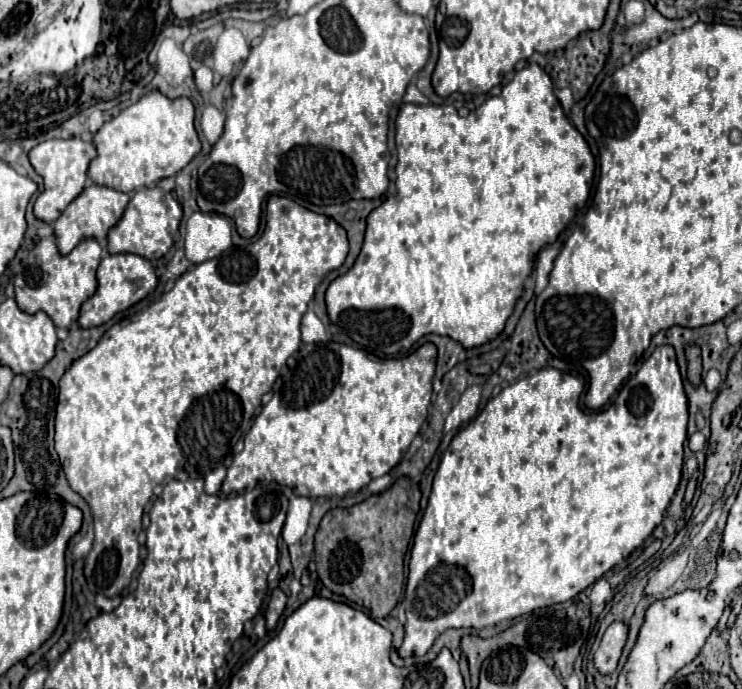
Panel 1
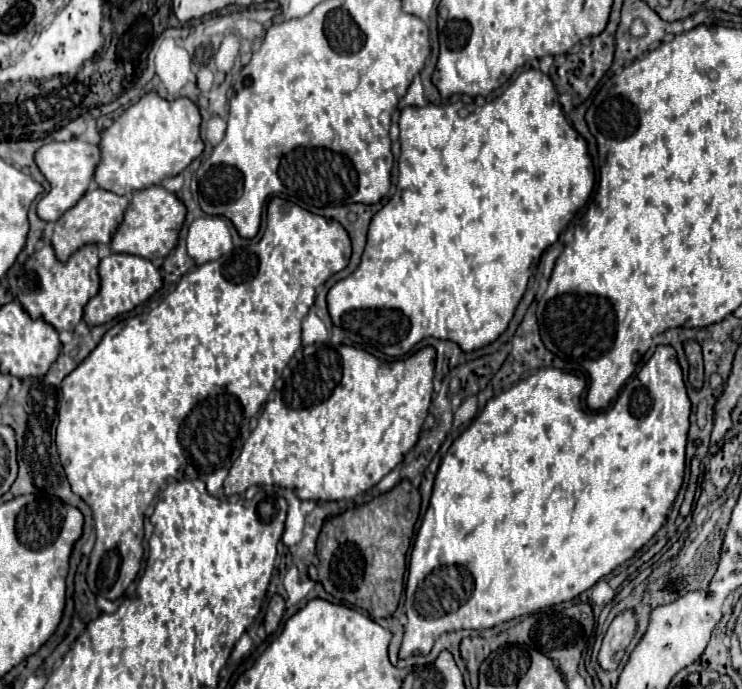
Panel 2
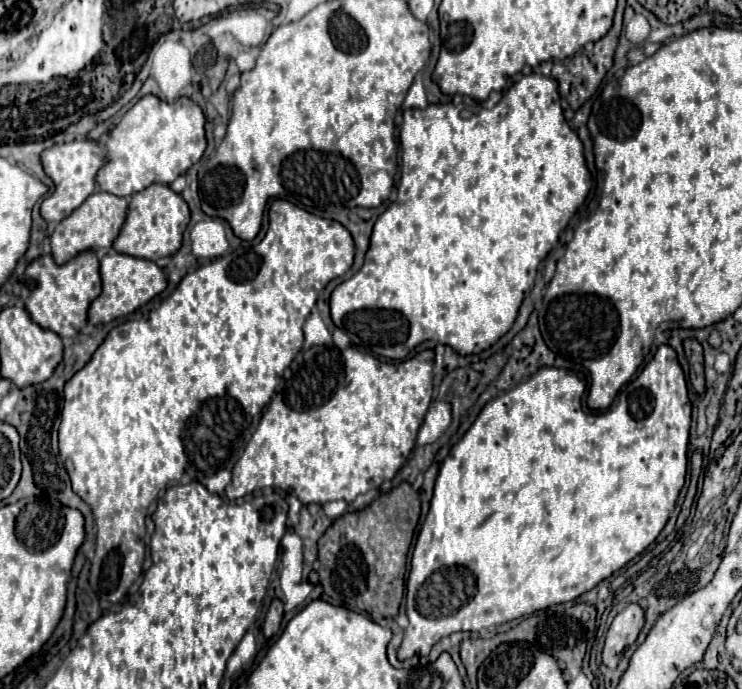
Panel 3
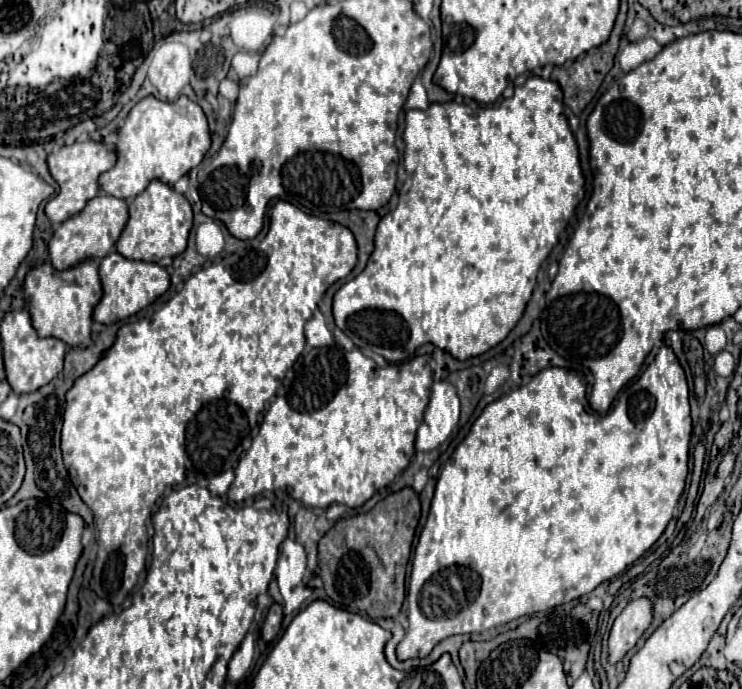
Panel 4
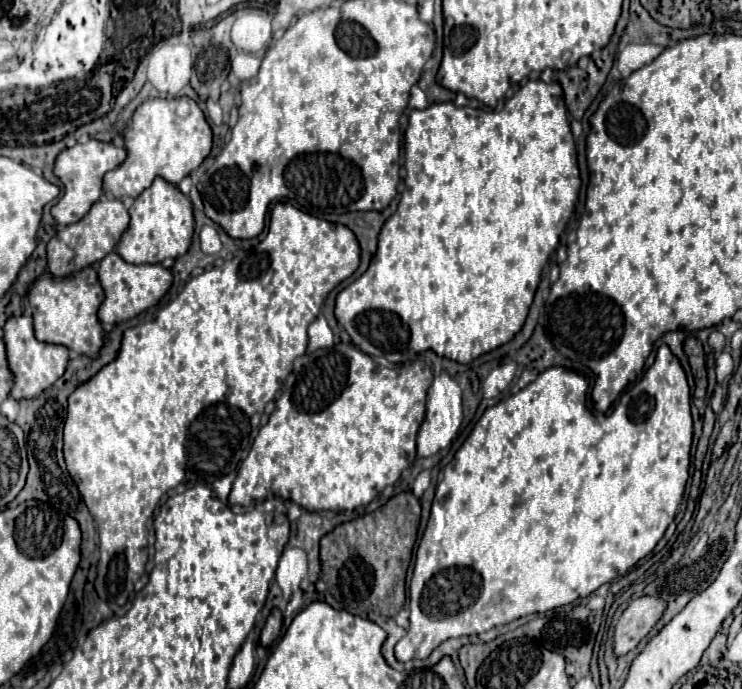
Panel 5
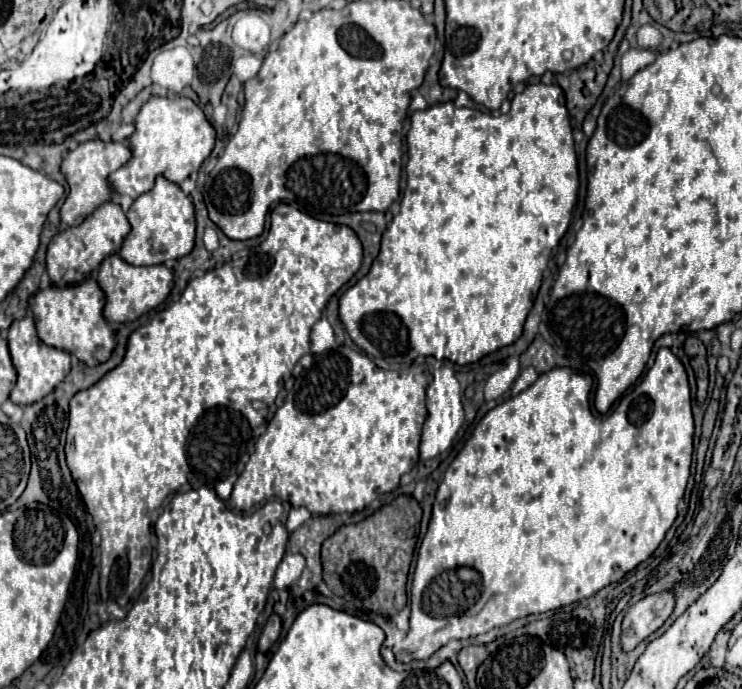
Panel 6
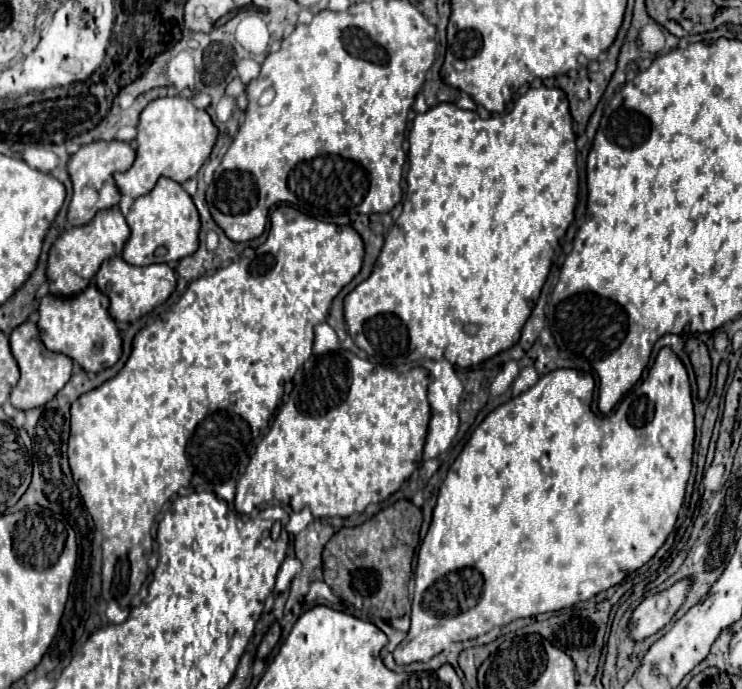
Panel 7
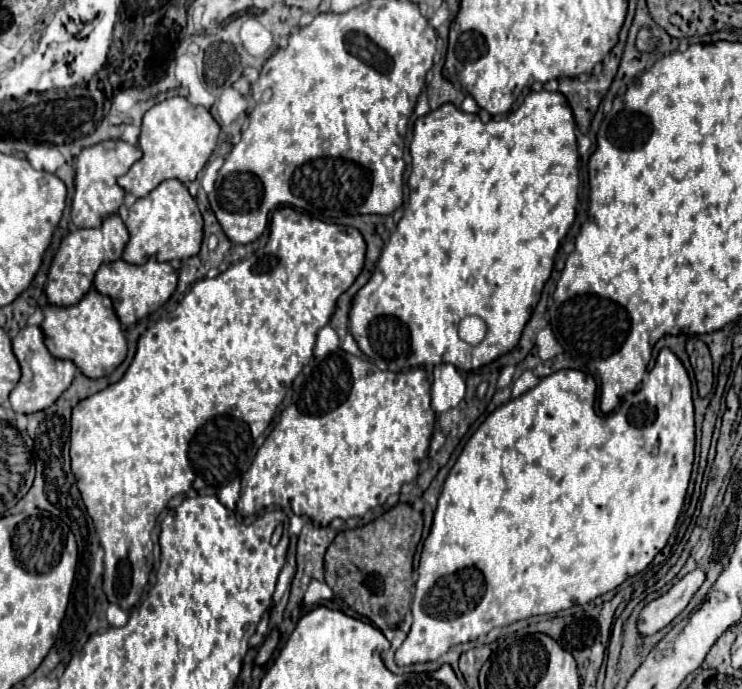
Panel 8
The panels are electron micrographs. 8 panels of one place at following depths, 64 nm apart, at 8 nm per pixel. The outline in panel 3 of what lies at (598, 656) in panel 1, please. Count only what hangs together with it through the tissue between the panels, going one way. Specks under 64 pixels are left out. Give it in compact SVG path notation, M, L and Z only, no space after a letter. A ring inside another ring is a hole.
M638 602L628 604L614 618L614 622L606 634L606 644L604 644L604 652L602 652L602 660L608 668L612 668L612 670L616 668L624 650L636 642L640 630L644 628L644 622L646 622L646 614Z

